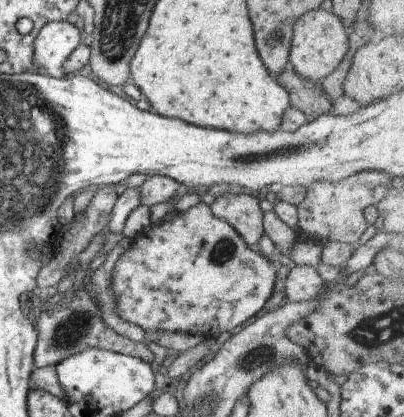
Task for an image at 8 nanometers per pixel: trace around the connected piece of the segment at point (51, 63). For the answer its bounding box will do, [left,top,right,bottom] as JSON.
[33,21,82,76]

